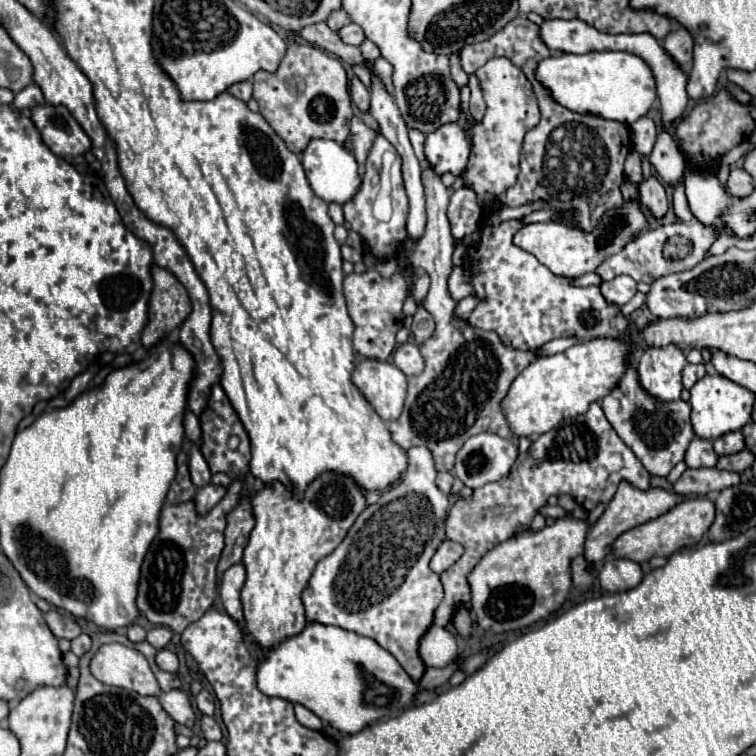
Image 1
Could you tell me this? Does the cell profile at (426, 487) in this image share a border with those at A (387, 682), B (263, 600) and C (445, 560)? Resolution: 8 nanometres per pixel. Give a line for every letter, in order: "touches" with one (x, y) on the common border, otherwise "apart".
A: touches (371, 639)
B: touches (319, 561)
C: touches (431, 558)

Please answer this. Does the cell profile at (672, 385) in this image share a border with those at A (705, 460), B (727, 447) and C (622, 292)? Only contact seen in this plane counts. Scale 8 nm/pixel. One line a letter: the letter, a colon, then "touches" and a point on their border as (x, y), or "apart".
A: apart
B: apart
C: apart

